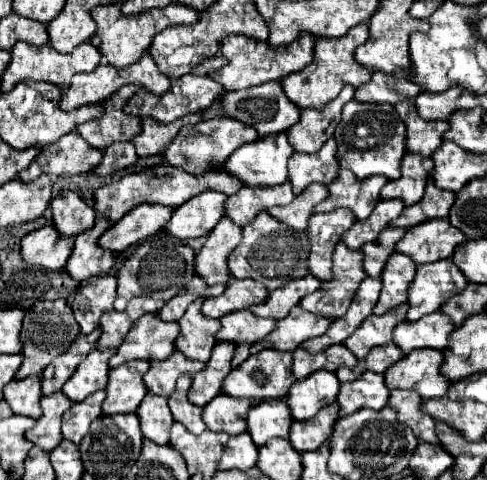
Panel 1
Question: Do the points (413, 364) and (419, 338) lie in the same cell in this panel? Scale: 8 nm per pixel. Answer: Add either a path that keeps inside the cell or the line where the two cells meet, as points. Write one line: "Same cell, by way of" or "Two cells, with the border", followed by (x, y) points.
Two cells, with the border (404, 357), (408, 356), (411, 352), (414, 352), (415, 350), (429, 348), (432, 348), (433, 350), (440, 350), (441, 352), (443, 352)

